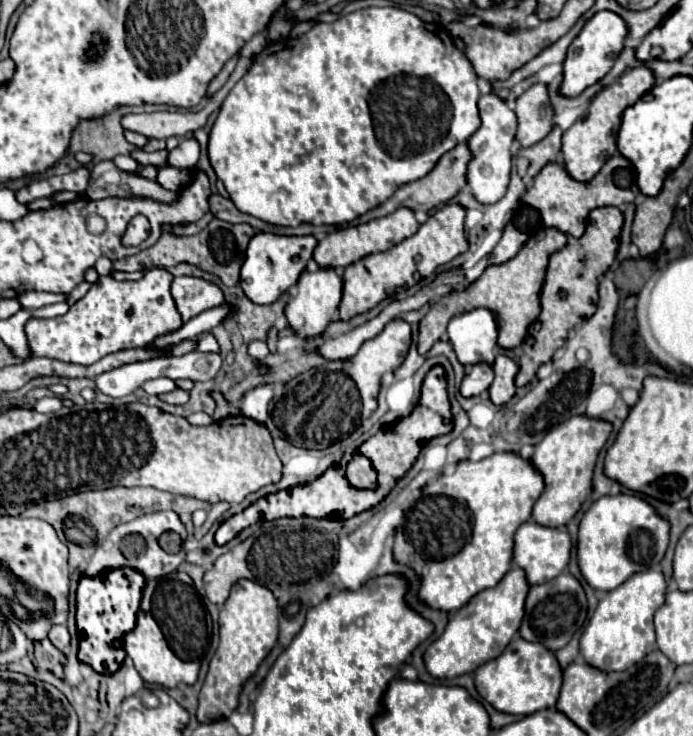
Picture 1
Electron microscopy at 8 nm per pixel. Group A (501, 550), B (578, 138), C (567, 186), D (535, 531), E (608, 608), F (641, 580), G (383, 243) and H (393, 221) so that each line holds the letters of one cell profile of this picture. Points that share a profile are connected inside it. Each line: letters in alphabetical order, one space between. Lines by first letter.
A
B
C
D
E F
G H

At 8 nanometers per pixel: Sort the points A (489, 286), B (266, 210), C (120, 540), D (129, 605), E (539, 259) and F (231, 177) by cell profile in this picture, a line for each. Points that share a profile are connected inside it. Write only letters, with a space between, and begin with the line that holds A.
A E
B F
C
D

